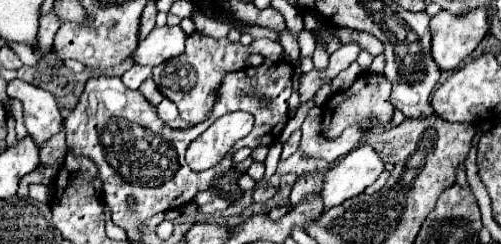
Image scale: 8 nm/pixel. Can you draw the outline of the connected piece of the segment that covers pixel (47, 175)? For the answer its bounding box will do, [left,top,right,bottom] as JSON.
[17,167,58,198]

